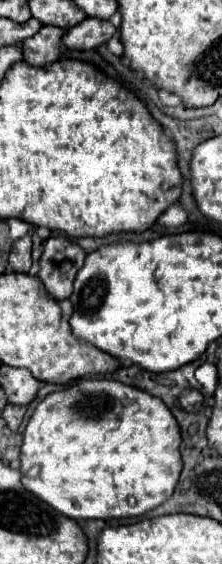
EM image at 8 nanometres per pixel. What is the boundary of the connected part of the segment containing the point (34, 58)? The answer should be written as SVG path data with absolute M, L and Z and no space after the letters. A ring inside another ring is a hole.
M42 26L34 36L22 42L24 62L30 66L46 66L60 56L60 38L64 36L62 28L56 26Z

